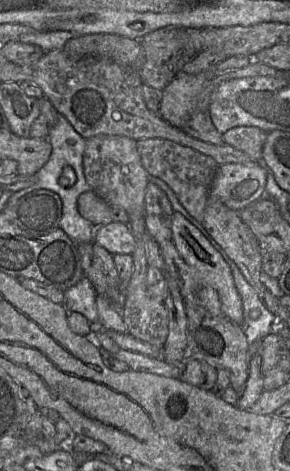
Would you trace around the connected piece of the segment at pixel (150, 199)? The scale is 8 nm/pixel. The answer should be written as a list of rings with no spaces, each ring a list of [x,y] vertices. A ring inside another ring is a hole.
[[[149,182],[145,192],[146,226],[159,244],[172,240],[173,213],[166,193],[155,183]]]

